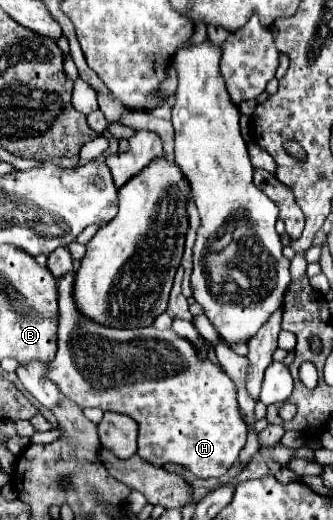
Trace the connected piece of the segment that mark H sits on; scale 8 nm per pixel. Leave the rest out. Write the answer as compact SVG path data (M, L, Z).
M74 274L58 280L58 352L52 360L50 376L64 396L74 400L80 408L102 408L104 412L118 412L134 418L140 426L138 456L154 466L180 464L198 478L220 478L236 462L246 444L248 428L240 418L236 402L236 386L232 378L210 360L200 360L192 344L172 330L134 328L118 330L100 326L78 314L72 298Z

